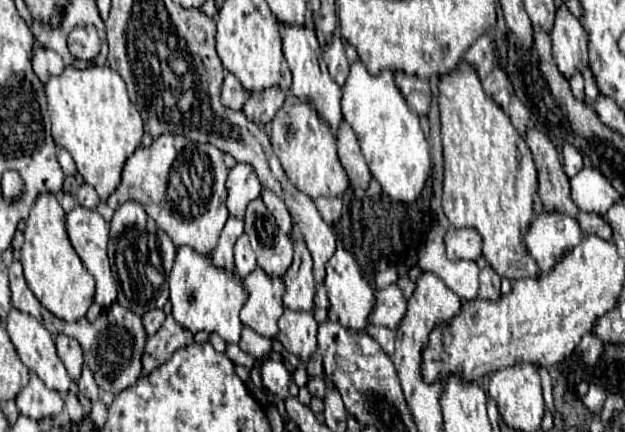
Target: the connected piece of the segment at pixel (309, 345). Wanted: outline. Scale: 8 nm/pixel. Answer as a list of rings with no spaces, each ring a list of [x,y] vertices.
[[[285,309],[279,319],[277,339],[283,343],[285,351],[307,361],[317,349],[317,327],[319,325],[311,311]]]

